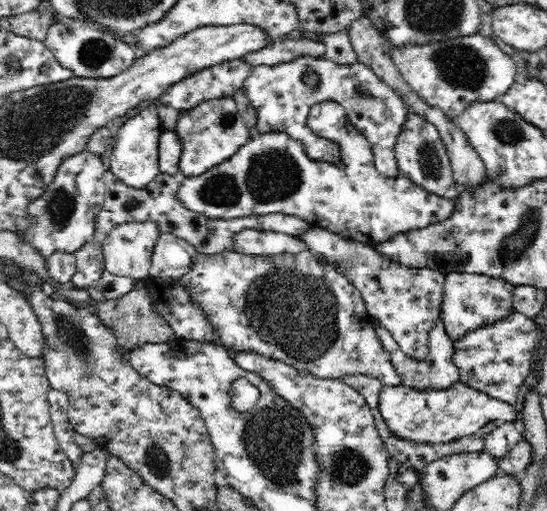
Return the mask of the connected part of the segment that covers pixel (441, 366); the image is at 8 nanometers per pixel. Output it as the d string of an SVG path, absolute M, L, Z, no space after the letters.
M439 316L439 321L435 321L435 325L429 331L429 341L427 341L427 352L423 359L411 358L407 352L402 351L400 345L396 343L396 339L392 333L388 331L383 325L376 323L376 335L381 341L385 352L389 354L393 368L399 376L401 376L401 386L410 387L414 391L443 391L449 389L455 383L459 382L459 372L452 360L452 353L454 351L453 340L446 331L443 316Z

